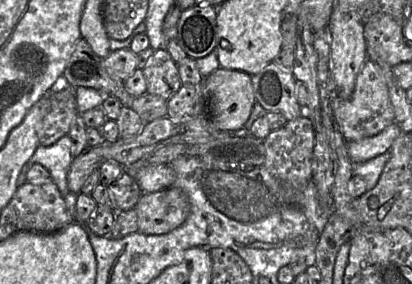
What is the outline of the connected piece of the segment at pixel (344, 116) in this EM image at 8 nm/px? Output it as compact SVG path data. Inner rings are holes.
M369 59L365 61L356 77L354 91L349 98L340 97L335 87L332 110L347 142L375 136L395 122L388 87L381 69L375 62Z

